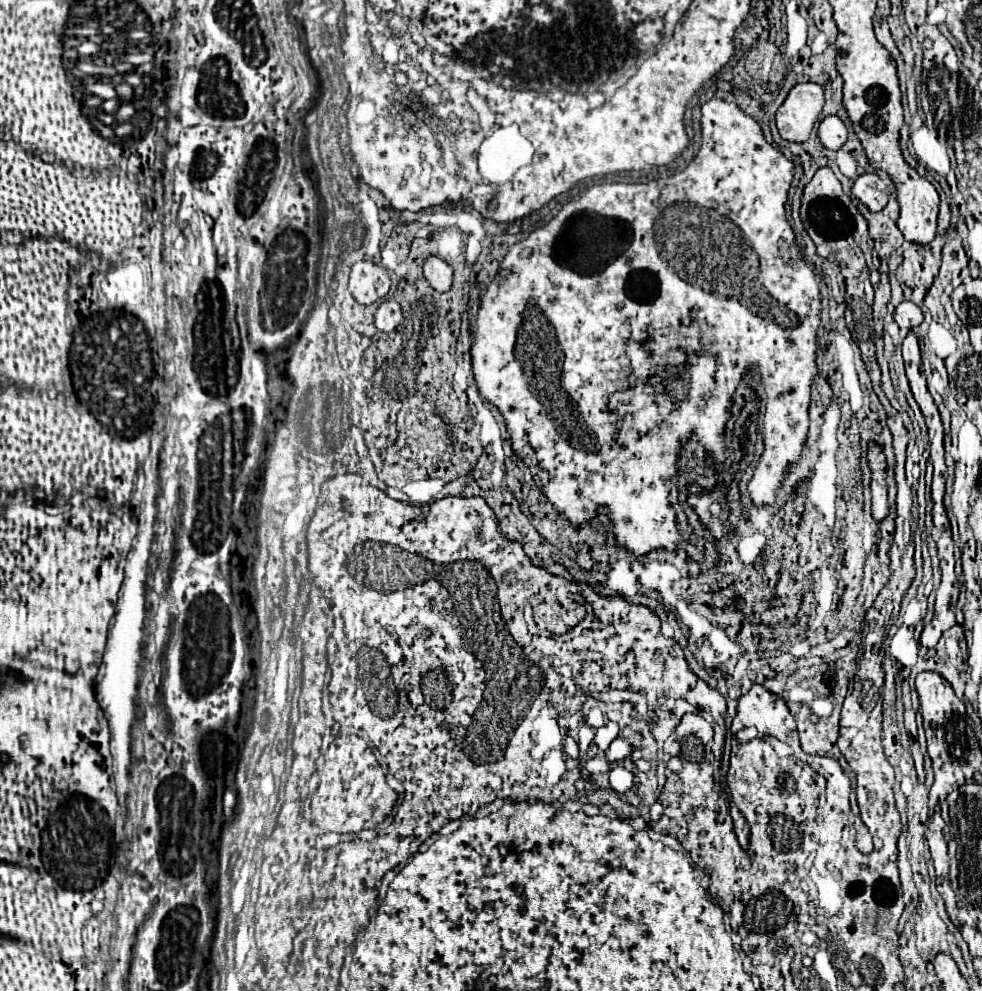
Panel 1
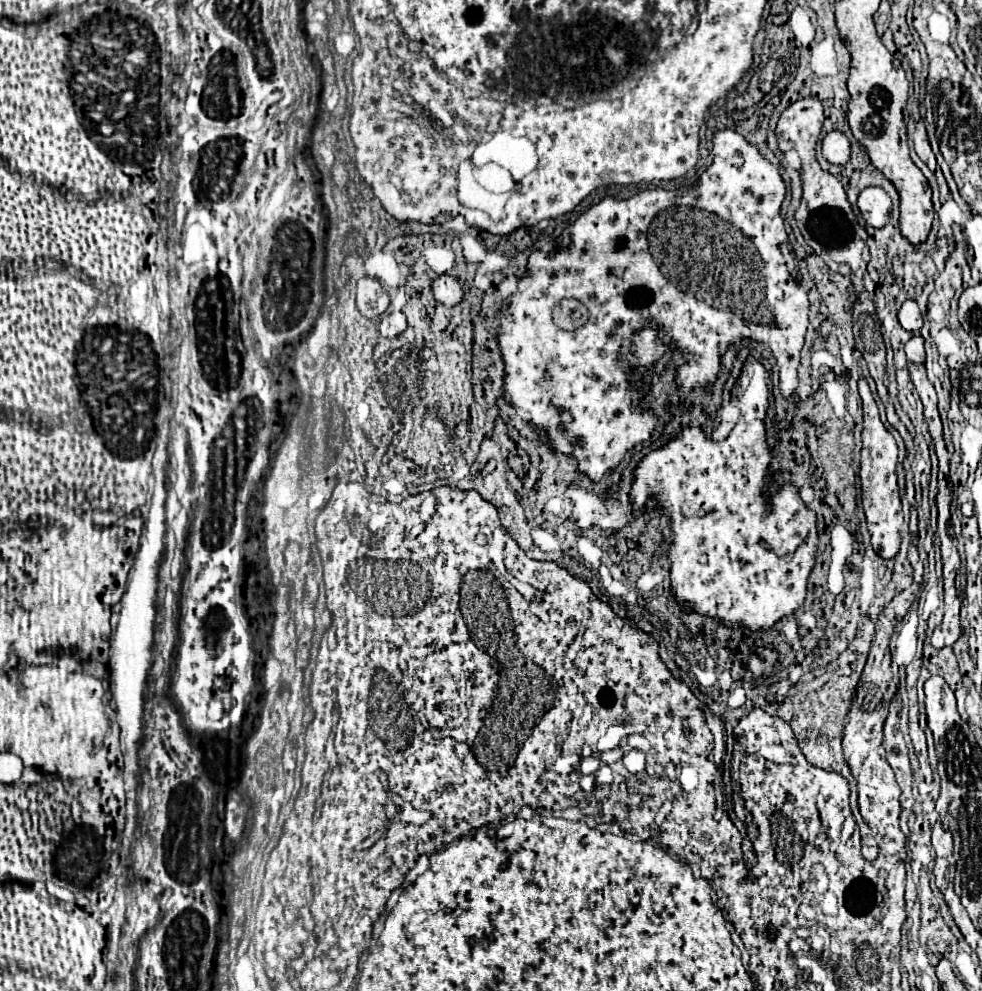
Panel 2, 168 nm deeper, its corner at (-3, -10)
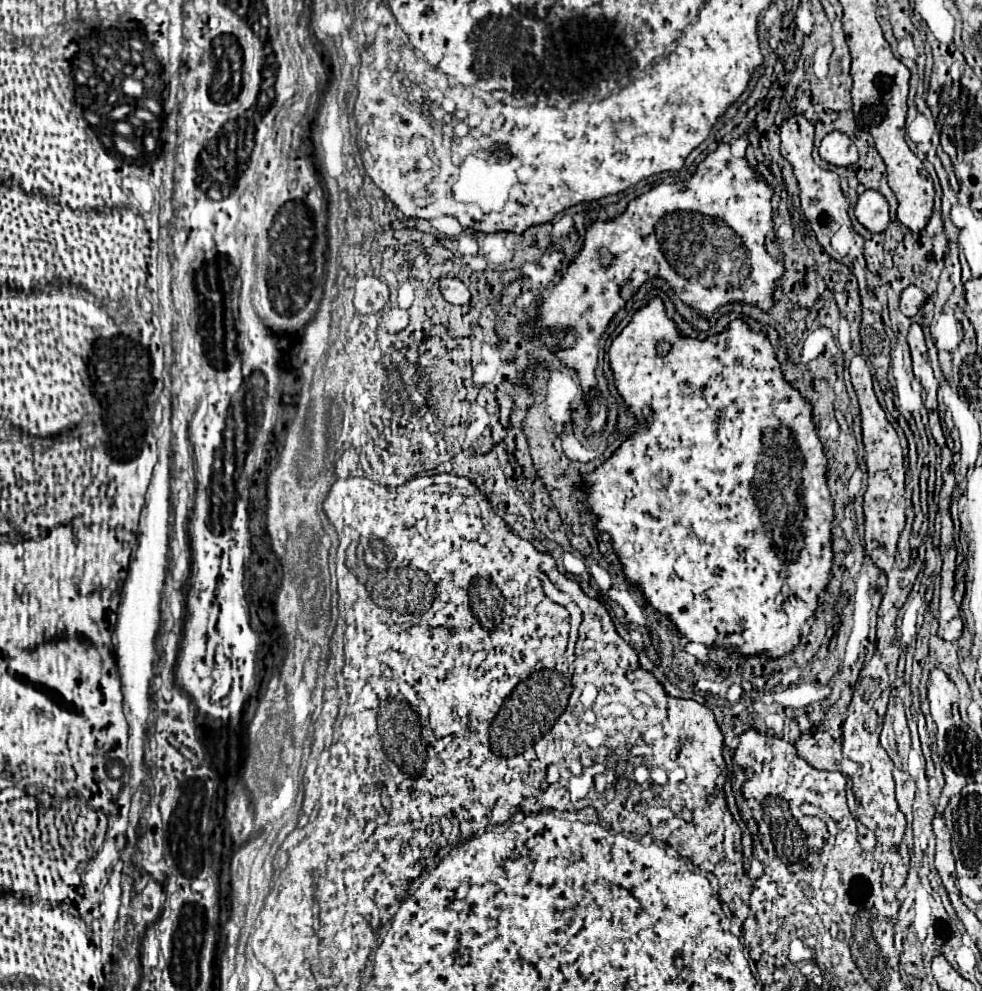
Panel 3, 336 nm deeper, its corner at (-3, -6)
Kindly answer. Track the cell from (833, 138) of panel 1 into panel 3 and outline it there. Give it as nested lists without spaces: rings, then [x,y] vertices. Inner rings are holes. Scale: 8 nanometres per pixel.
[[[831,132],[823,138],[819,146],[819,154],[825,162],[833,166],[851,166],[857,162],[857,148],[843,132]]]

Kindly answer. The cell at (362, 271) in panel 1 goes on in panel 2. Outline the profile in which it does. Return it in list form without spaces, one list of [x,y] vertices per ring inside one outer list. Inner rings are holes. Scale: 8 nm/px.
[[[375,278],[357,282],[357,308],[365,318],[379,318],[389,306],[387,290]]]

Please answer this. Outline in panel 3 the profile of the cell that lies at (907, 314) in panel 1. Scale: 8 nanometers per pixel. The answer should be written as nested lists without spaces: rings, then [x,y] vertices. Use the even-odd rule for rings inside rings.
[[[909,286],[909,288],[905,288],[903,290],[903,294],[901,294],[901,302],[899,302],[899,308],[901,308],[901,312],[905,314],[905,316],[915,316],[917,312],[919,312],[919,308],[925,304],[925,294],[923,294],[923,290],[919,290],[917,286]]]

